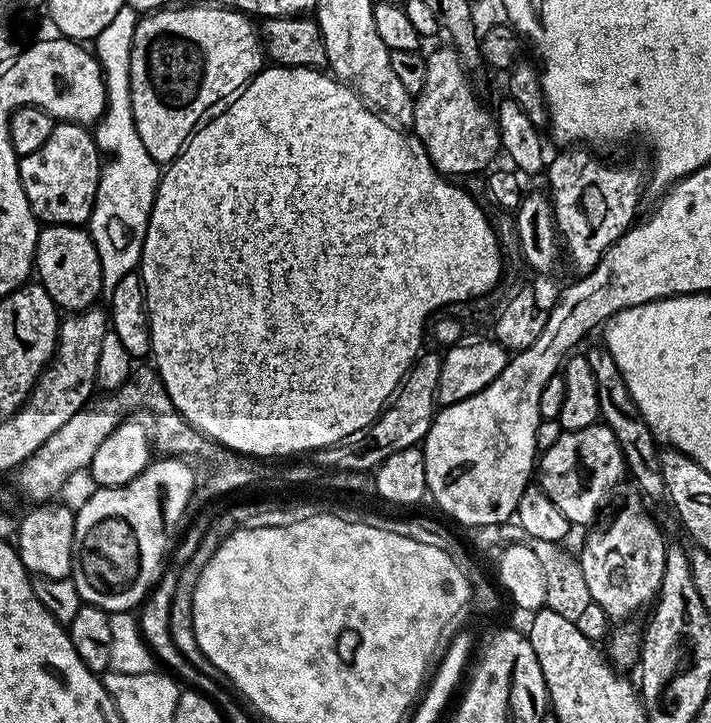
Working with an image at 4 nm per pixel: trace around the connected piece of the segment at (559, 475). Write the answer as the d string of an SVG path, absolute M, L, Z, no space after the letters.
M603 422L586 426L586 430L561 431L559 435L539 457L538 483L573 526L588 524L603 506L604 499L615 490L616 483L625 479L624 455L614 434Z

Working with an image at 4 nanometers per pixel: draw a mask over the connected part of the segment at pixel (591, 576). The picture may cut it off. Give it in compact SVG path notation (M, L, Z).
M628 504L608 524L605 532L592 532L584 540L584 545L578 551L578 559L582 575L586 578L587 589L590 590L590 598L593 605L601 608L612 622L624 622L635 614L639 608L644 608L653 603L659 597L662 586L662 574L666 566L666 550L668 544L660 533L660 528L644 513L640 504Z

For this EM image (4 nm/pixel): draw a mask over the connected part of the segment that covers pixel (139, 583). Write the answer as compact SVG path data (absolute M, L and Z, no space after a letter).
M184 458L153 459L144 467L142 474L138 474L121 488L97 487L96 493L81 508L75 509L70 579L78 586L78 594L83 603L98 606L109 614L127 612L135 609L152 591L165 567L164 555L170 552L168 531L180 519L185 519L184 511L187 510L188 503L192 500L192 491L196 488L196 472L188 464L191 463Z

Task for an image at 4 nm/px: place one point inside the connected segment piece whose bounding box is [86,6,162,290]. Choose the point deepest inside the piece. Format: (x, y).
(128, 177)

